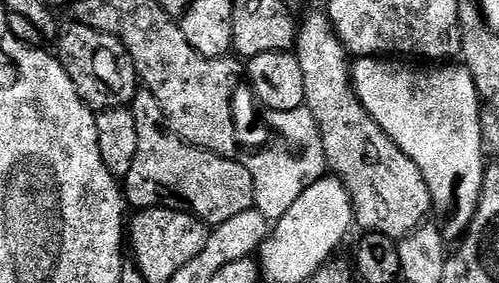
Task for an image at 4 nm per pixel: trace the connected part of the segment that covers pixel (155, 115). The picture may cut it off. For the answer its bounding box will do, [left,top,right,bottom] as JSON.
[125,88,255,228]

